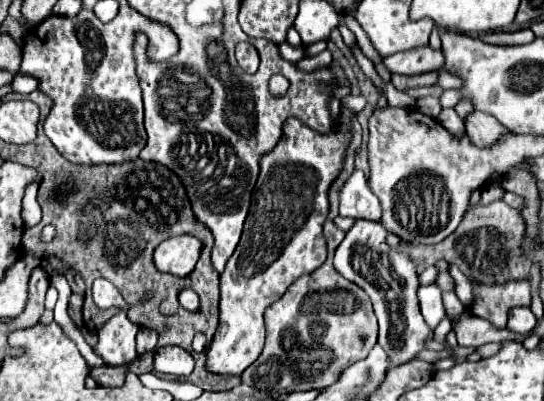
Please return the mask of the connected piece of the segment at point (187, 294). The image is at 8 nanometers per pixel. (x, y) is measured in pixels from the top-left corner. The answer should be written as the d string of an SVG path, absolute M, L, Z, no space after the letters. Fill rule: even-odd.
M186 288L180 293L179 302L184 309L187 309L191 312L197 311L200 305L199 296L190 288Z

